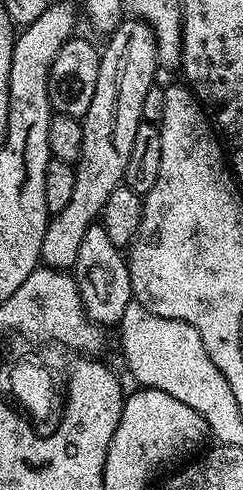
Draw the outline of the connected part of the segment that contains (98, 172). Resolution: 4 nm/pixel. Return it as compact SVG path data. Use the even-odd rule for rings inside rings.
M126 17L108 36L109 44L101 51L99 81L95 81L95 97L87 113L82 115L83 153L75 165L75 190L63 213L50 218L43 233L41 263L55 271L68 272L76 265L79 245L89 226L98 222L107 197L122 186L127 173L127 161L131 161L131 149L135 145L135 129L142 123L141 106L147 89L155 86L153 79L159 72L157 46L153 31L144 21ZM130 91L134 95L121 95Z

